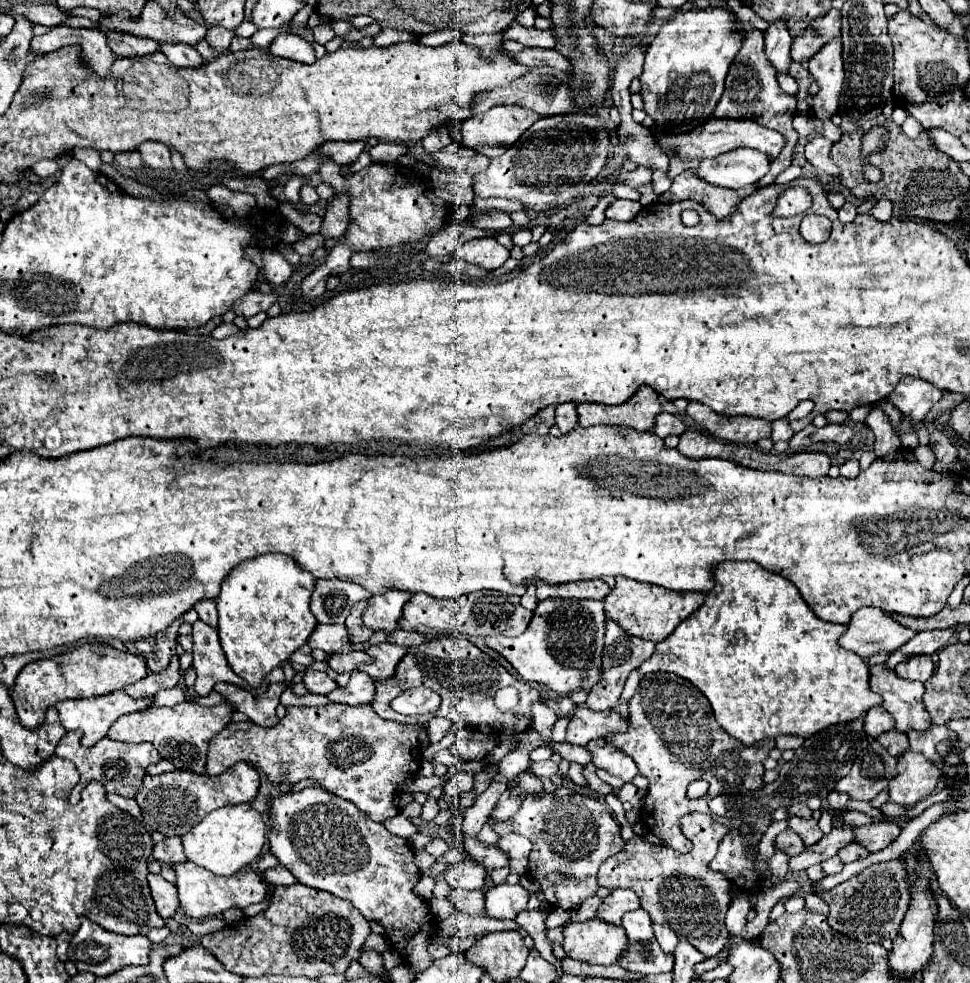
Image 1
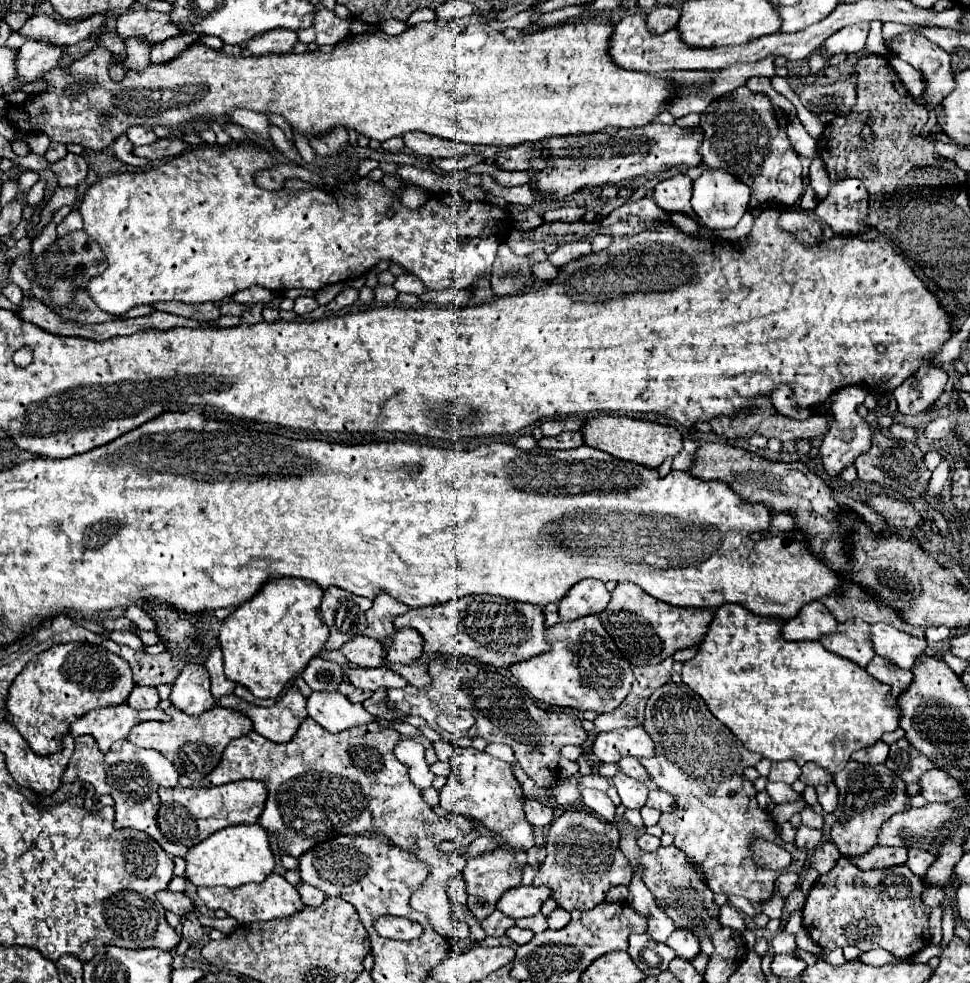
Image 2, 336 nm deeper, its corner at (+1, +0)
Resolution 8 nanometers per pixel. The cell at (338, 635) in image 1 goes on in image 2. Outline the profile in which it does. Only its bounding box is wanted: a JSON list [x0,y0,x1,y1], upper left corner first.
[341,636,389,668]

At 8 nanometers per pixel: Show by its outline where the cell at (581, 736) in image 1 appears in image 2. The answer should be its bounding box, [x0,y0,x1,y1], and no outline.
[591,726,655,762]

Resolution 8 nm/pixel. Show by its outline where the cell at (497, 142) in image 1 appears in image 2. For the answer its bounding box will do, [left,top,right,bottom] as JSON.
[401,132,499,158]

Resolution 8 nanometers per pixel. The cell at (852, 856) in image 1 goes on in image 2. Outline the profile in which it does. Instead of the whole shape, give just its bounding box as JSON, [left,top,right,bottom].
[851,846,907,870]

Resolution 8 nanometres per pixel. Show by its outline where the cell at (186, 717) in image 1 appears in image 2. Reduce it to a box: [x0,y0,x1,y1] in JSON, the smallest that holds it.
[127,708,253,782]

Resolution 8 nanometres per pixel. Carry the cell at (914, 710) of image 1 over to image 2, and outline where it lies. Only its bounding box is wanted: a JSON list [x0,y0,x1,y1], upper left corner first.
[819,618,875,668]

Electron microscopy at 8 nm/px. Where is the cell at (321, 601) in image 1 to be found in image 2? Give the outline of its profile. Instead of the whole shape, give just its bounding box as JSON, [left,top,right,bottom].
[319,588,371,650]

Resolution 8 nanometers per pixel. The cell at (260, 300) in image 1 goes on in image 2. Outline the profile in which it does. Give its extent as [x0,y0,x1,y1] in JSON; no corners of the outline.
[151,302,219,320]

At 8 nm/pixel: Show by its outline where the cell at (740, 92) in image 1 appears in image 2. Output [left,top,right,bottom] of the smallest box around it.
[699,86,803,208]

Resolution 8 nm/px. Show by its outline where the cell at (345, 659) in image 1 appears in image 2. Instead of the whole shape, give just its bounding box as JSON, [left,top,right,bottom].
[347,668,407,690]

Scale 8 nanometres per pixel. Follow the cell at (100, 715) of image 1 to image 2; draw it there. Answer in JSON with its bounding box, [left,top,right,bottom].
[71,704,167,752]

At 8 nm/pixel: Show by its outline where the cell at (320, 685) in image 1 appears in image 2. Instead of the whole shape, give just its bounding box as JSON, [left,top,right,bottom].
[307,692,375,734]

